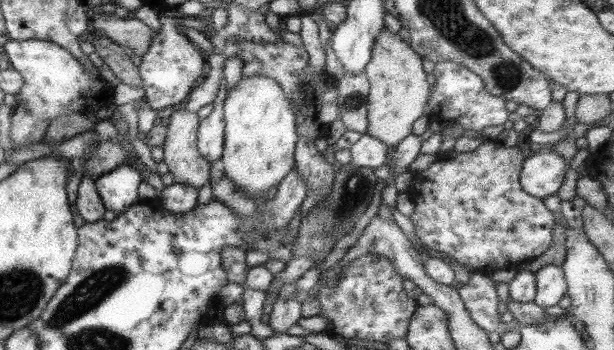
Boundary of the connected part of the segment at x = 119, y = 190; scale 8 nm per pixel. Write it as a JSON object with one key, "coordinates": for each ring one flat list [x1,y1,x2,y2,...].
{"coordinates":[[119,165,111,172,94,178,95,190,105,211,121,214,138,202,137,186,141,182,139,171,130,165]]}

